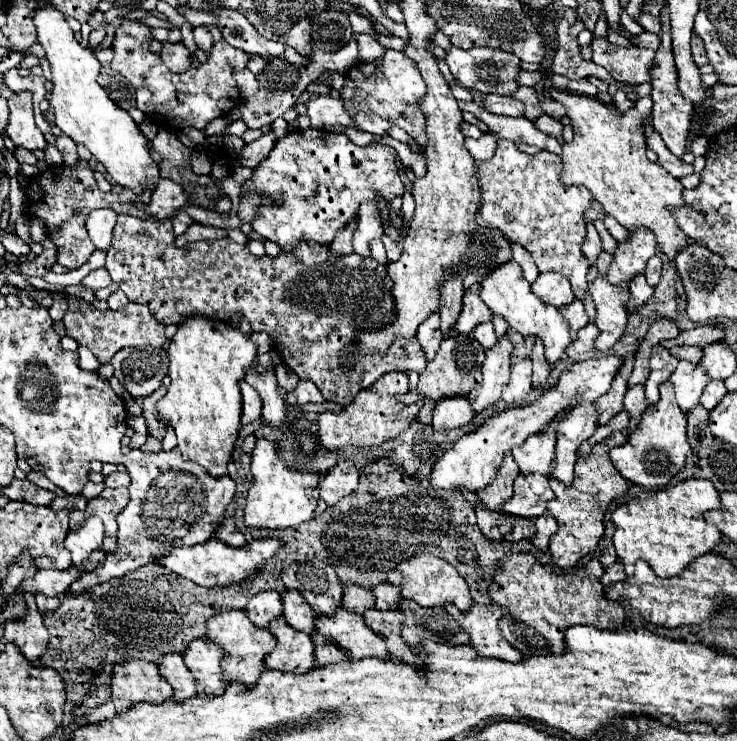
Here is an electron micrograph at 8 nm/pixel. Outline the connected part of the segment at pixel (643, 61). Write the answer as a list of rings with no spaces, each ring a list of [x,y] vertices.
[[[593,37],[593,63],[605,67],[613,79],[629,85],[649,83],[649,67],[655,51],[637,47],[613,47],[607,39]]]

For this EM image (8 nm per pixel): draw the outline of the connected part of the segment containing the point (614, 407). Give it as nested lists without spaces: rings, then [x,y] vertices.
[[[633,357],[623,359],[621,371],[617,371],[617,375],[613,377],[611,389],[595,401],[599,405],[599,409],[601,409],[601,415],[599,415],[599,421],[597,421],[599,425],[611,421],[619,411],[623,411],[623,397],[625,397],[625,391],[627,391],[627,379],[631,375],[633,361],[635,361]]]

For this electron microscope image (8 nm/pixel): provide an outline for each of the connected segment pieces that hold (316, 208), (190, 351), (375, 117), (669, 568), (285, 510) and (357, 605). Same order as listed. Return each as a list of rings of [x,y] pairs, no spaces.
[[[313,127],[289,131],[275,143],[251,179],[241,185],[241,193],[261,191],[273,201],[273,205],[257,211],[251,227],[261,237],[275,241],[283,251],[291,251],[301,239],[327,245],[355,217],[361,201],[377,201],[377,195],[391,201],[395,195],[403,195],[395,157],[397,153],[381,143],[359,147],[347,135],[317,131]]]
[[[191,315],[177,325],[177,333],[169,341],[169,379],[171,385],[163,399],[157,401],[157,411],[165,425],[175,429],[183,459],[203,465],[211,475],[219,477],[227,473],[227,463],[233,453],[235,439],[241,427],[241,391],[239,381],[245,379],[245,367],[253,363],[257,345],[239,331],[231,321],[209,319],[205,315]]]
[[[387,49],[383,57],[375,59],[369,65],[353,67],[347,73],[345,85],[341,89],[341,99],[345,103],[347,113],[355,119],[355,123],[363,131],[373,135],[387,135],[387,129],[397,125],[425,147],[427,143],[425,115],[417,107],[417,103],[423,97],[425,97],[425,81],[421,79],[417,65],[401,51],[391,51],[391,49]]]
[[[687,479],[673,487],[647,491],[627,503],[621,503],[611,513],[611,519],[615,525],[615,551],[625,565],[625,573],[631,577],[635,561],[643,559],[653,567],[658,577],[679,575],[693,559],[709,553],[717,543],[721,543],[721,533],[717,527],[703,519],[703,511],[719,507],[719,493],[707,479]]]
[[[257,439],[251,455],[251,473],[253,487],[247,493],[245,503],[245,523],[251,527],[297,527],[303,521],[309,521],[315,513],[317,499],[311,495],[319,483],[319,475],[313,471],[301,471],[297,467],[287,467],[279,455],[279,443],[271,439]]]
[[[345,583],[343,585],[343,607],[353,613],[365,613],[367,609],[373,609],[375,607],[373,591],[357,583]]]

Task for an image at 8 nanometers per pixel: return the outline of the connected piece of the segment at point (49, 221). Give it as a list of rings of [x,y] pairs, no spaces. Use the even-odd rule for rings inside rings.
[[[79,159],[75,165],[53,165],[45,171],[37,173],[33,179],[27,181],[27,201],[25,201],[25,215],[27,217],[39,217],[45,223],[47,237],[57,247],[57,263],[61,263],[65,269],[77,269],[83,265],[91,253],[95,251],[95,245],[89,241],[85,221],[91,211],[102,207],[112,208],[117,214],[135,215],[139,219],[147,219],[149,211],[145,209],[151,201],[151,191],[145,189],[141,195],[123,188],[120,193],[109,191],[103,193],[95,179],[93,171],[89,169],[89,163]],[[143,205],[143,207],[137,207]]]

